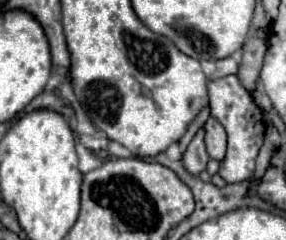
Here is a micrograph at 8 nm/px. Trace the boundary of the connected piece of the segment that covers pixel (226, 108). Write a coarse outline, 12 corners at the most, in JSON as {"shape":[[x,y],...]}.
{"shape":[[233,75],[209,81],[211,117],[229,137],[219,175],[247,181],[265,117]]}

